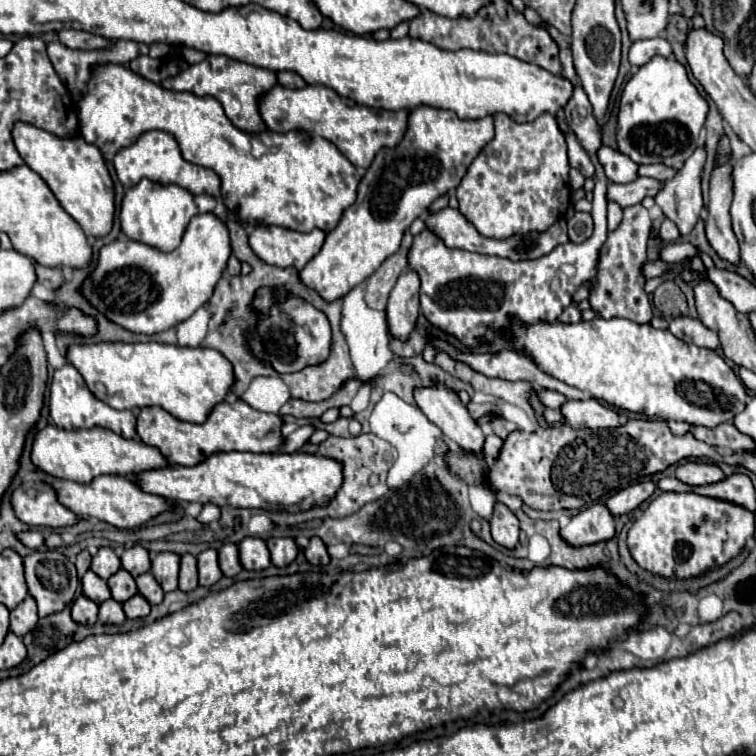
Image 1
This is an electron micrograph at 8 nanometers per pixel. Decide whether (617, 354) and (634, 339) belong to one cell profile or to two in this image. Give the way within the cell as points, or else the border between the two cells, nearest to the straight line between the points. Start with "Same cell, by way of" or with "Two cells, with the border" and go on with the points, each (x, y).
Same cell, by way of (625, 341)

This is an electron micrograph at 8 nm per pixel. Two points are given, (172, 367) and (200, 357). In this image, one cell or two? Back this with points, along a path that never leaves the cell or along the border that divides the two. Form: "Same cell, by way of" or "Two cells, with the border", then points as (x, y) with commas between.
Same cell, by way of (199, 355)

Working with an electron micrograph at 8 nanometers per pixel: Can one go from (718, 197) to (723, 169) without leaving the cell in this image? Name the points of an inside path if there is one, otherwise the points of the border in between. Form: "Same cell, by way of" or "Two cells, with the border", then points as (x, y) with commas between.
Same cell, by way of (717, 183)

